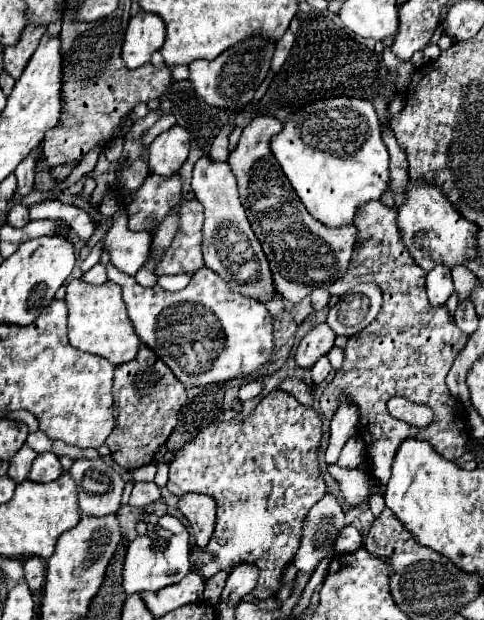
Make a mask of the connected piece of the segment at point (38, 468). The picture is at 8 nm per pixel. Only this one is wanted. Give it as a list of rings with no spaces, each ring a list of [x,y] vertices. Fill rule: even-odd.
[[[40,453],[32,463],[30,481],[50,483],[50,481],[56,481],[62,473],[64,473],[64,469],[54,453]]]

